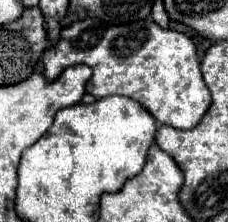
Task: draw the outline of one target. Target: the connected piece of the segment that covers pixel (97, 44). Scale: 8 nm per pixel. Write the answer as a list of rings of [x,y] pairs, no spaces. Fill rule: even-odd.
[[[86,18],[62,28],[58,44],[42,54],[44,74],[48,80],[54,80],[72,64],[86,64],[92,68],[94,74],[86,84],[86,92],[94,98],[112,94],[134,98],[158,122],[178,130],[194,128],[212,104],[194,40],[184,32],[158,26],[152,18],[124,26],[110,26],[96,18]]]

